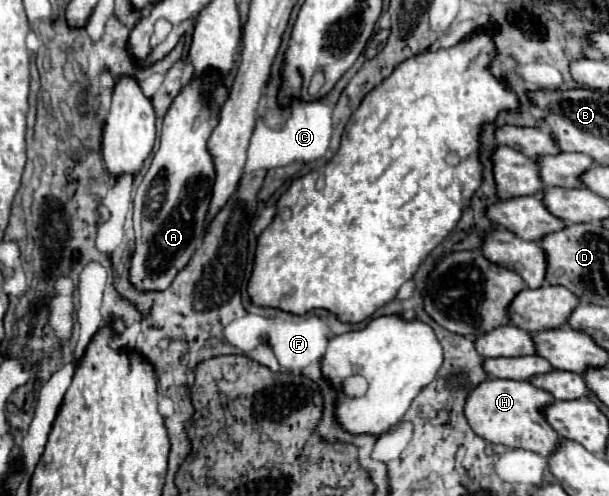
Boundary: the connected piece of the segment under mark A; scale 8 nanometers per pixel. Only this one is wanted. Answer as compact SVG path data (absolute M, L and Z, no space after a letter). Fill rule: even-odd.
M219 74L191 78L173 100L163 120L161 146L135 194L135 250L129 266L129 282L139 292L167 290L177 272L187 266L207 232L207 206L215 178L215 168L207 152L207 140L211 130L217 126L219 106L225 98L227 88ZM203 90L211 92L211 104L205 104L201 94Z

